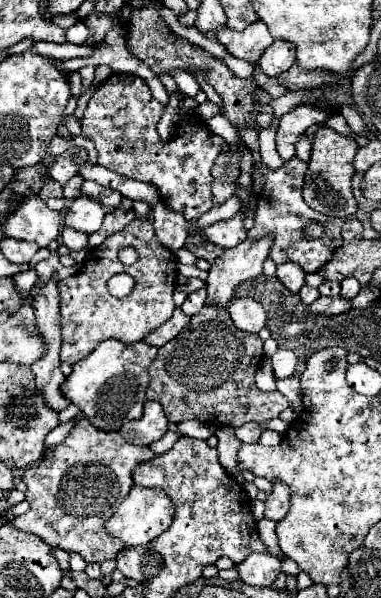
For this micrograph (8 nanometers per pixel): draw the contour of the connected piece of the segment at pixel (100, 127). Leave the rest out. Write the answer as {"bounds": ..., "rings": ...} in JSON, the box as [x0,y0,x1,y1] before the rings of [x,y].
{"bounds":[82,74,226,220],"rings":[[[112,74],[92,94],[82,118],[82,136],[90,138],[98,150],[98,164],[126,178],[156,184],[166,206],[182,212],[188,220],[212,208],[212,164],[226,142],[216,136],[196,114],[176,126],[170,142],[162,144],[156,124],[164,106],[152,98],[146,82],[134,74]]]}

